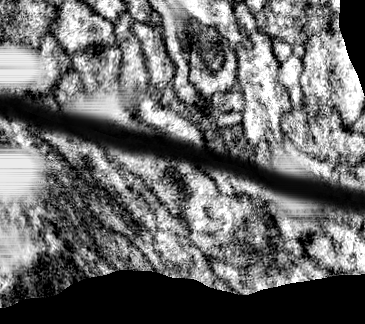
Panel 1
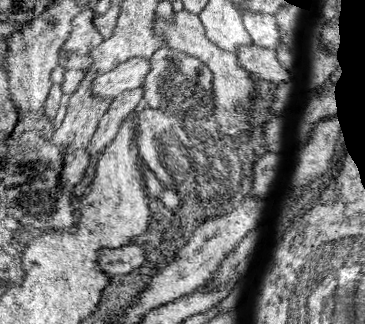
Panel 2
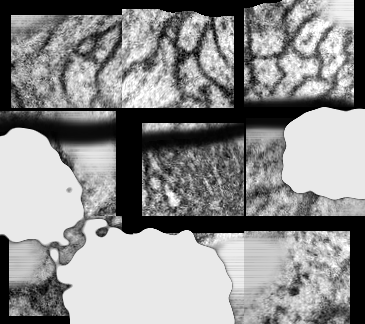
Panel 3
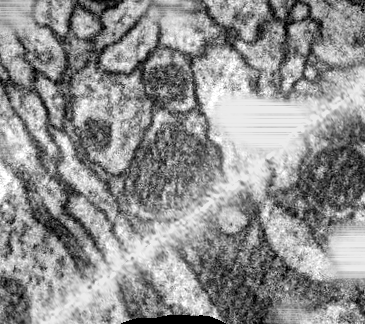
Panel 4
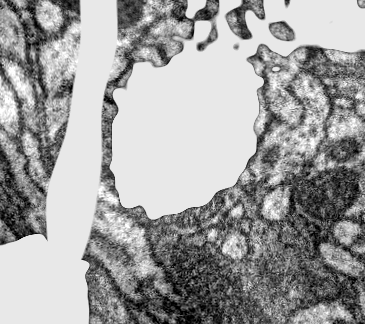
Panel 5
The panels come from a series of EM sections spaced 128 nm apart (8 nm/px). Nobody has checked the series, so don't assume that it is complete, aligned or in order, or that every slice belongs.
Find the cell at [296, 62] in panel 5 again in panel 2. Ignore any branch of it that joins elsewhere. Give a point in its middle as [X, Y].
[80, 122]

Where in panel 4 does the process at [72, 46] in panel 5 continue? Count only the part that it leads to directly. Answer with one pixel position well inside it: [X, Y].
[114, 23]

